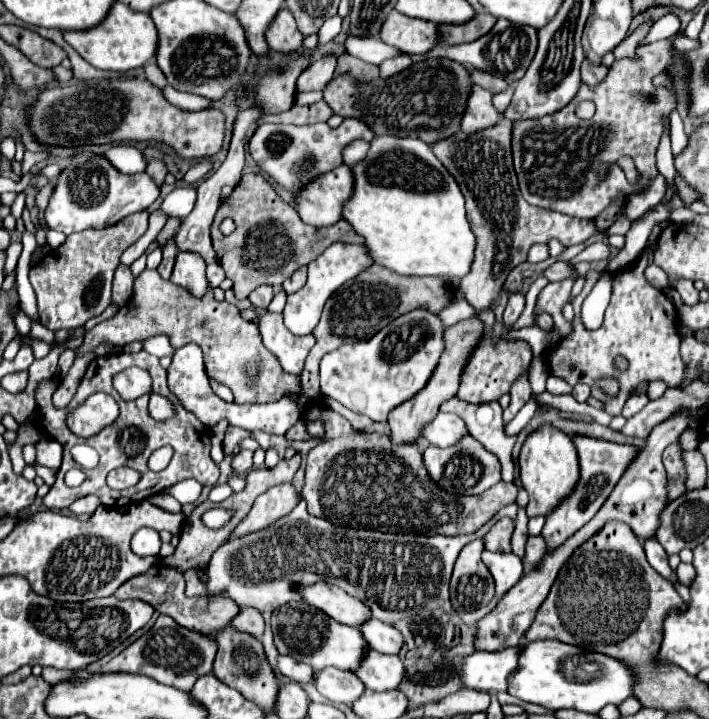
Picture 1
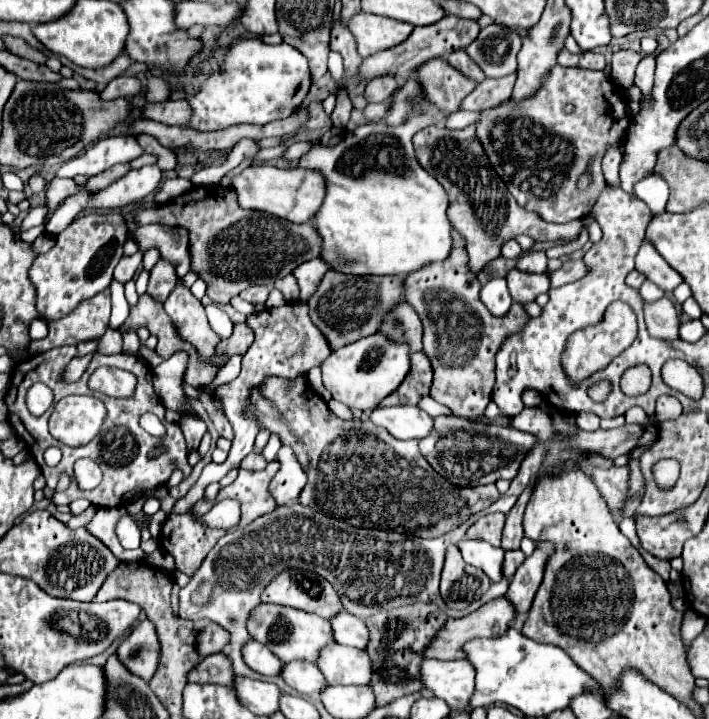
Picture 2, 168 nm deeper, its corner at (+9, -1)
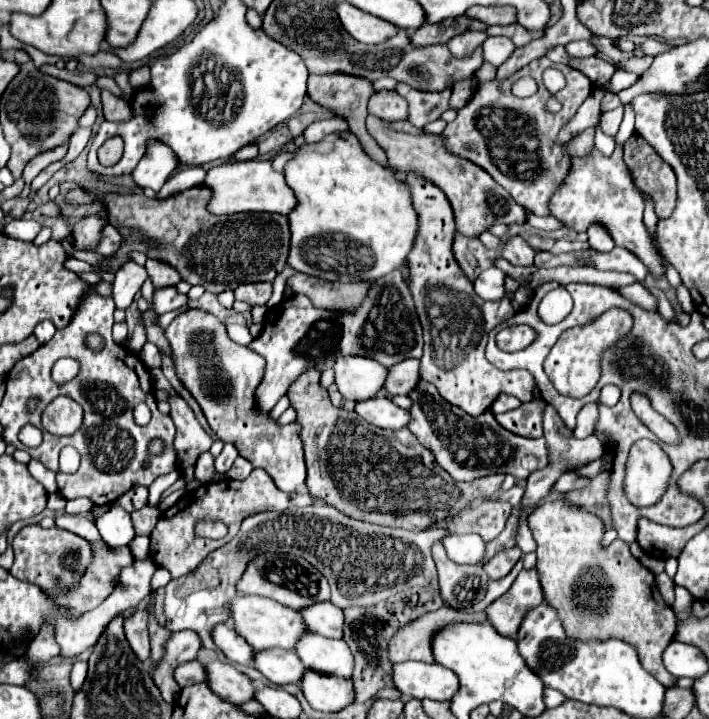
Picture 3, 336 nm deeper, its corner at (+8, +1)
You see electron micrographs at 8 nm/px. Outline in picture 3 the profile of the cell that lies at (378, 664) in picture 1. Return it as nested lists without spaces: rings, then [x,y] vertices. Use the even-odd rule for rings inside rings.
[[[304,632],[296,642],[296,654],[302,660],[304,668],[350,678],[352,656],[344,640],[332,640],[320,634]]]

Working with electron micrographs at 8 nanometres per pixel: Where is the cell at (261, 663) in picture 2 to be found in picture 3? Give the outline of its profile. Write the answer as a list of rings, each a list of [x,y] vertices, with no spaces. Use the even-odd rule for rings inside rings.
[[[216,624],[212,628],[212,640],[216,648],[230,662],[238,662],[246,666],[252,664],[252,648],[248,648],[248,642],[240,640],[240,636],[236,636],[236,632],[232,632],[232,628],[228,628],[226,624]]]

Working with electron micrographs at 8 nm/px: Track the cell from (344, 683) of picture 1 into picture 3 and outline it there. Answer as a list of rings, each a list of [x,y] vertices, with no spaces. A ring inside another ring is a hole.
[[[282,648],[254,652],[252,666],[262,672],[272,684],[296,684],[300,682],[300,672],[304,672],[300,658],[292,650]]]

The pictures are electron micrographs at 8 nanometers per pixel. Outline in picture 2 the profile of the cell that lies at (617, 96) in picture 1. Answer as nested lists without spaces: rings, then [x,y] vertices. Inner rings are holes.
[[[555,66],[551,72],[551,78],[543,84],[543,90],[535,94],[535,98],[529,98],[527,102],[519,102],[515,106],[507,106],[503,102],[497,108],[485,110],[483,118],[477,122],[477,134],[483,142],[487,156],[497,170],[497,174],[507,184],[513,198],[523,206],[525,210],[537,212],[547,222],[569,222],[575,218],[583,218],[589,214],[591,206],[599,198],[599,188],[603,188],[603,174],[601,174],[601,160],[609,146],[623,148],[627,142],[627,130],[631,126],[631,116],[627,110],[627,102],[623,98],[623,92],[613,84],[613,80],[607,78],[607,74],[583,70],[583,68],[563,68]],[[573,104],[575,110],[571,114],[565,112],[565,106]],[[591,160],[593,164],[593,186],[587,192],[579,192],[575,188],[575,182],[579,174],[585,170],[585,166]]]

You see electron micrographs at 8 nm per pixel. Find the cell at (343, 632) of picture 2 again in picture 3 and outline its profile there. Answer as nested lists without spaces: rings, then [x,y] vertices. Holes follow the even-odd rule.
[[[320,602],[320,604],[310,604],[302,610],[298,610],[308,632],[316,632],[326,638],[340,638],[342,628],[344,628],[344,616],[342,610],[336,608],[330,602]]]

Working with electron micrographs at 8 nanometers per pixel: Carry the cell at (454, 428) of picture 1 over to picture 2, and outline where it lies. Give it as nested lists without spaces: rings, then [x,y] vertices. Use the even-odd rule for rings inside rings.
[[[419,406],[375,408],[371,412],[371,420],[399,440],[421,440],[433,430],[433,418]]]

